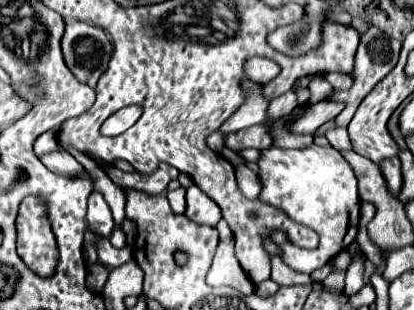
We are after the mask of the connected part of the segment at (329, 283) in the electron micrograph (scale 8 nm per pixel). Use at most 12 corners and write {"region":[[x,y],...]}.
{"region":[[332,272],[321,284],[331,292],[343,291],[345,273]]}

